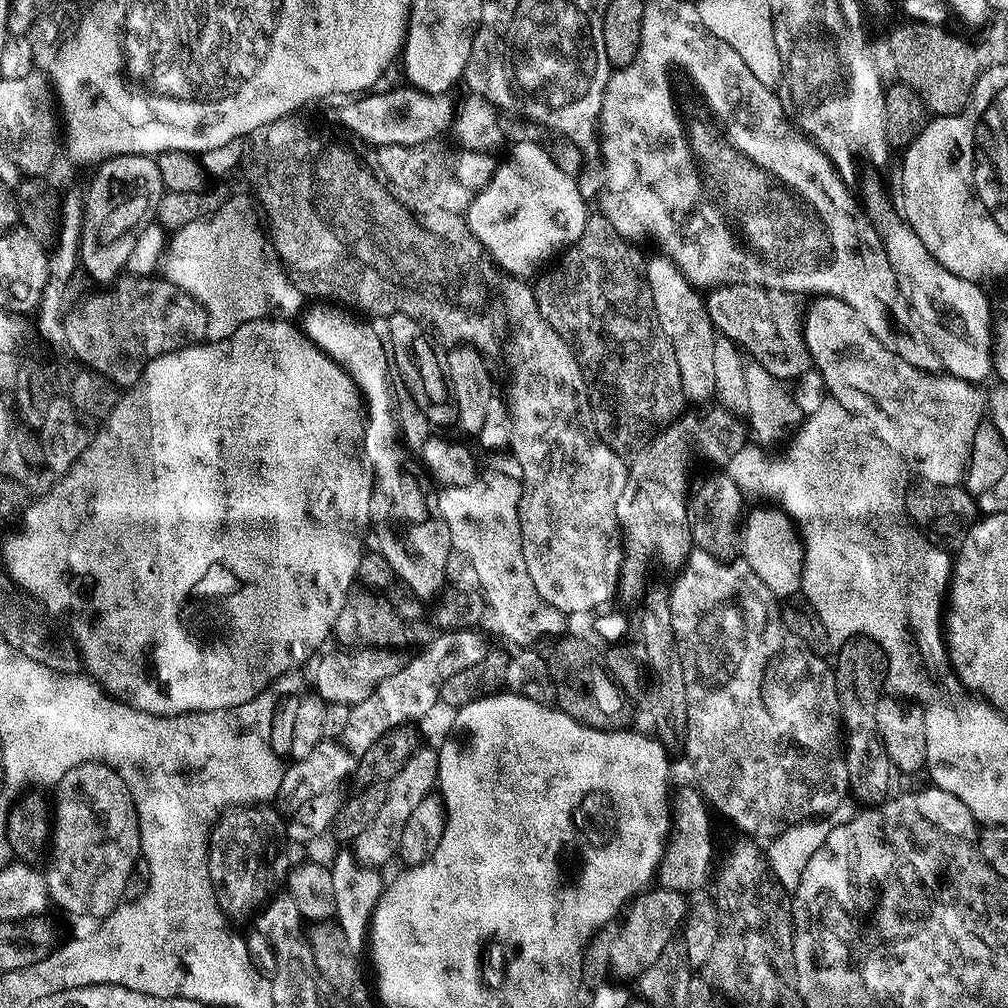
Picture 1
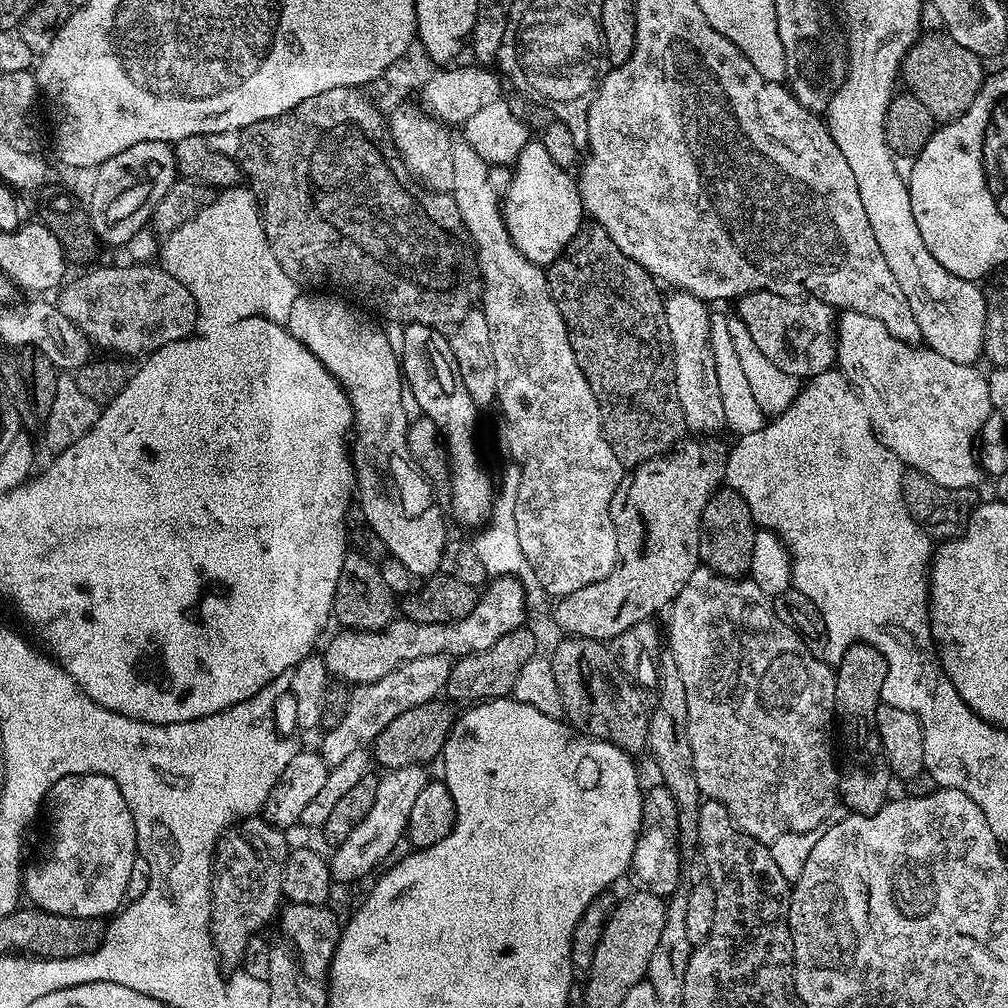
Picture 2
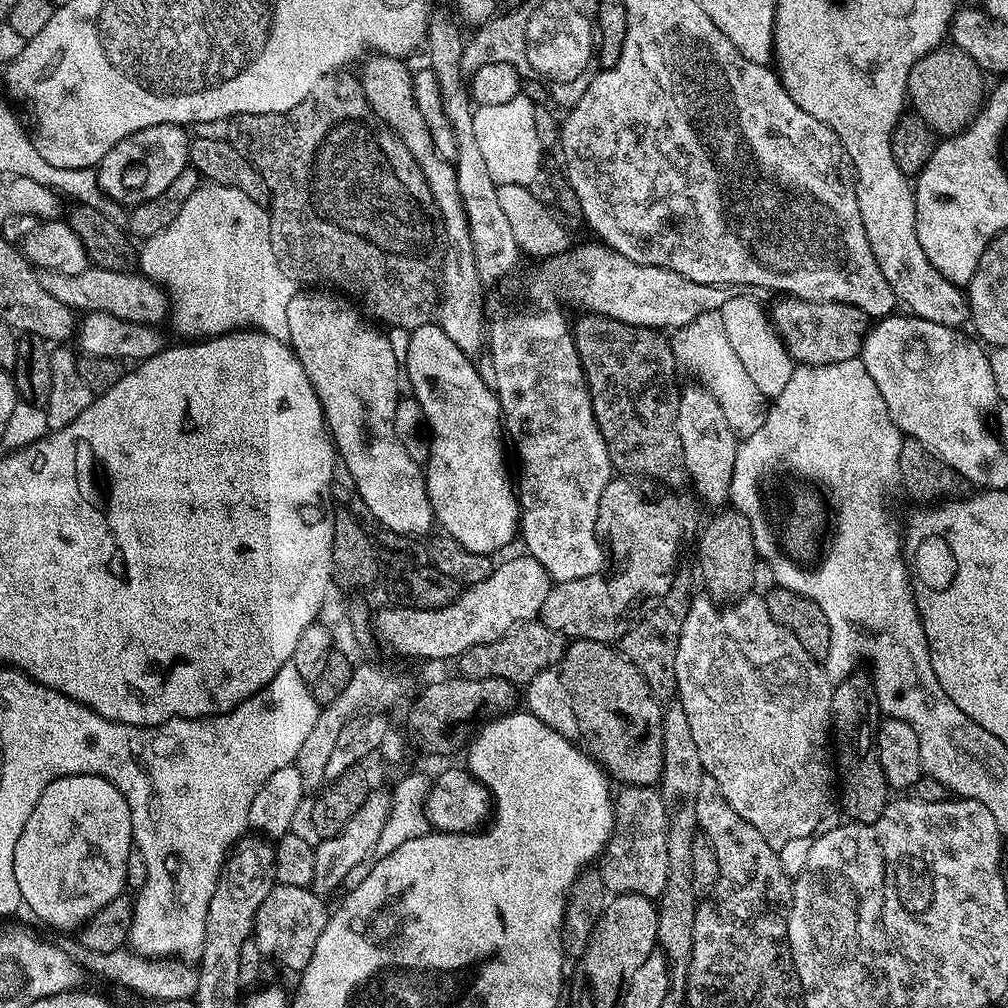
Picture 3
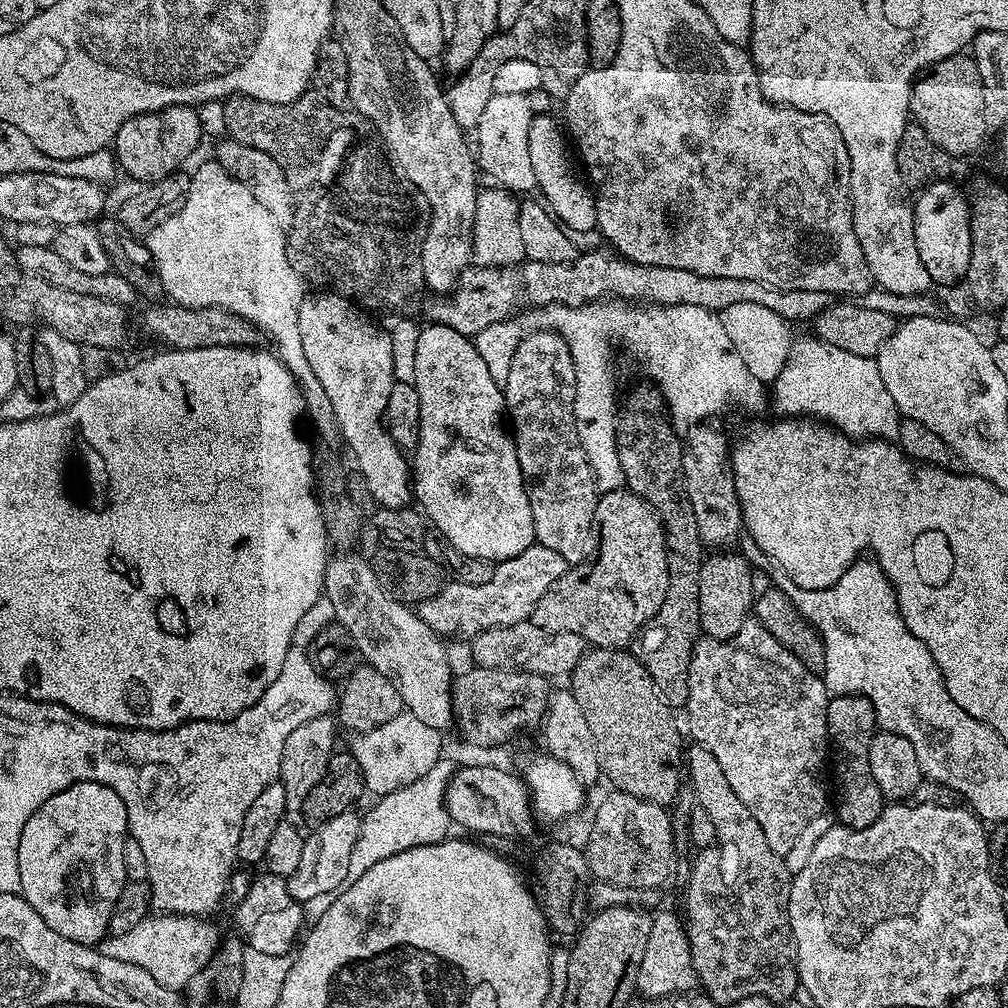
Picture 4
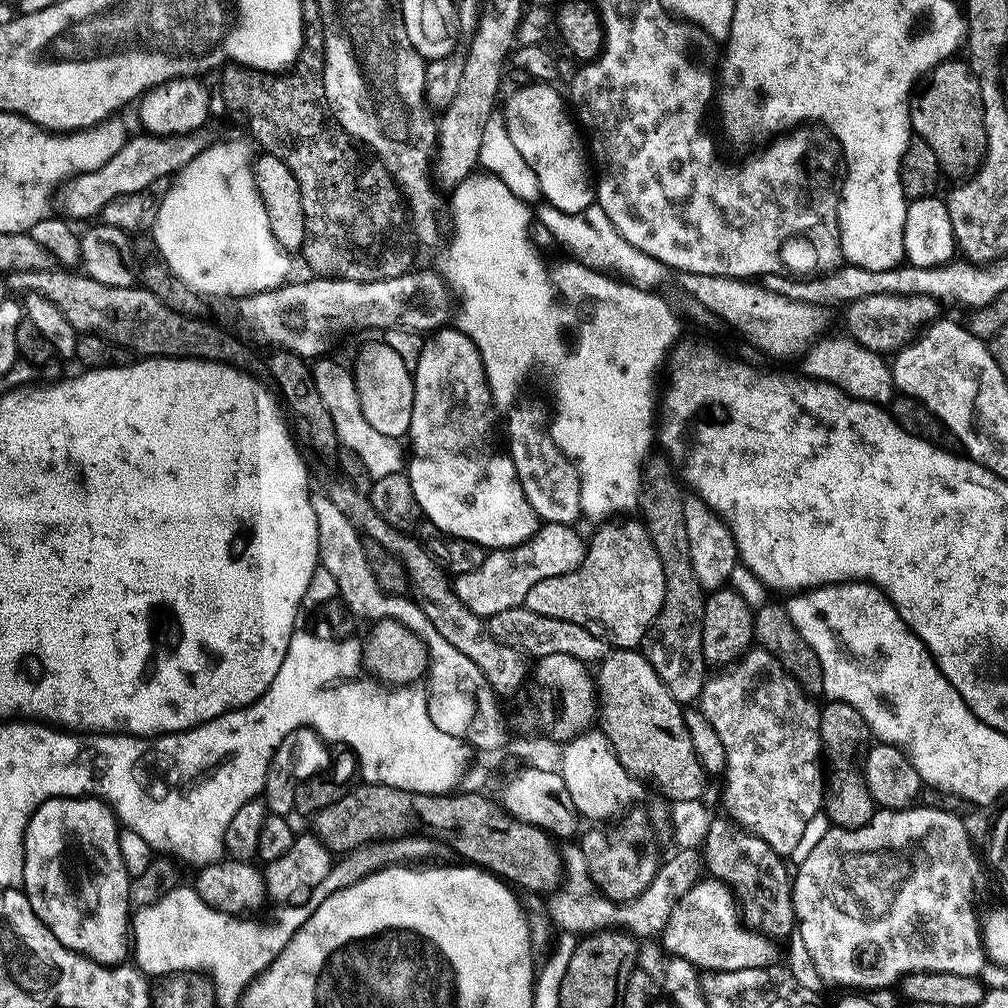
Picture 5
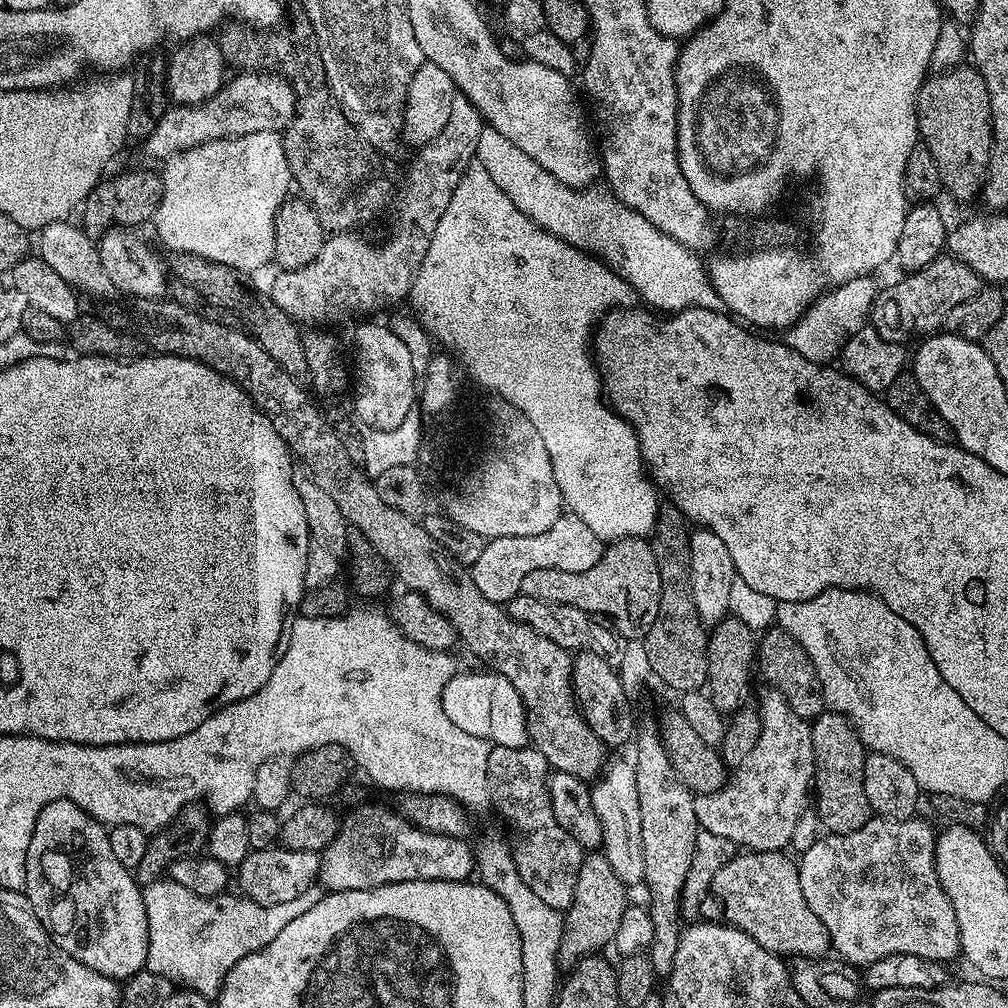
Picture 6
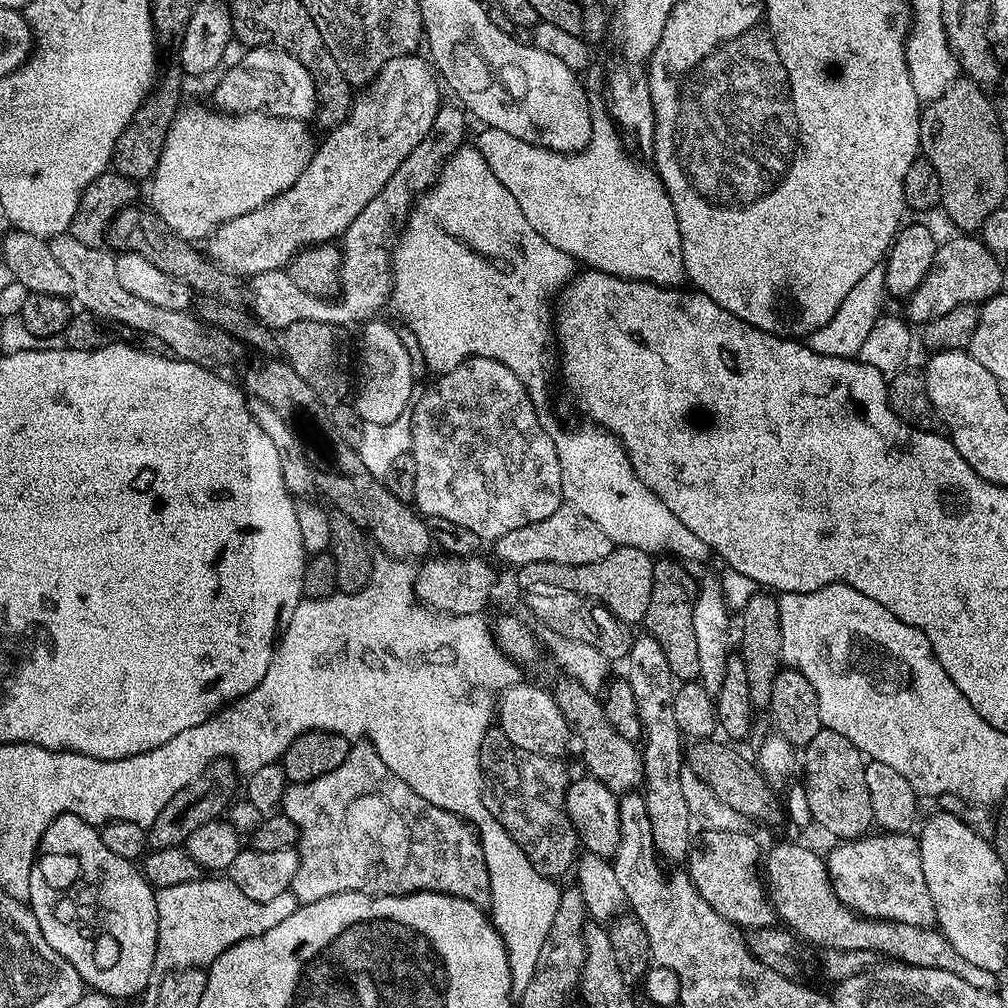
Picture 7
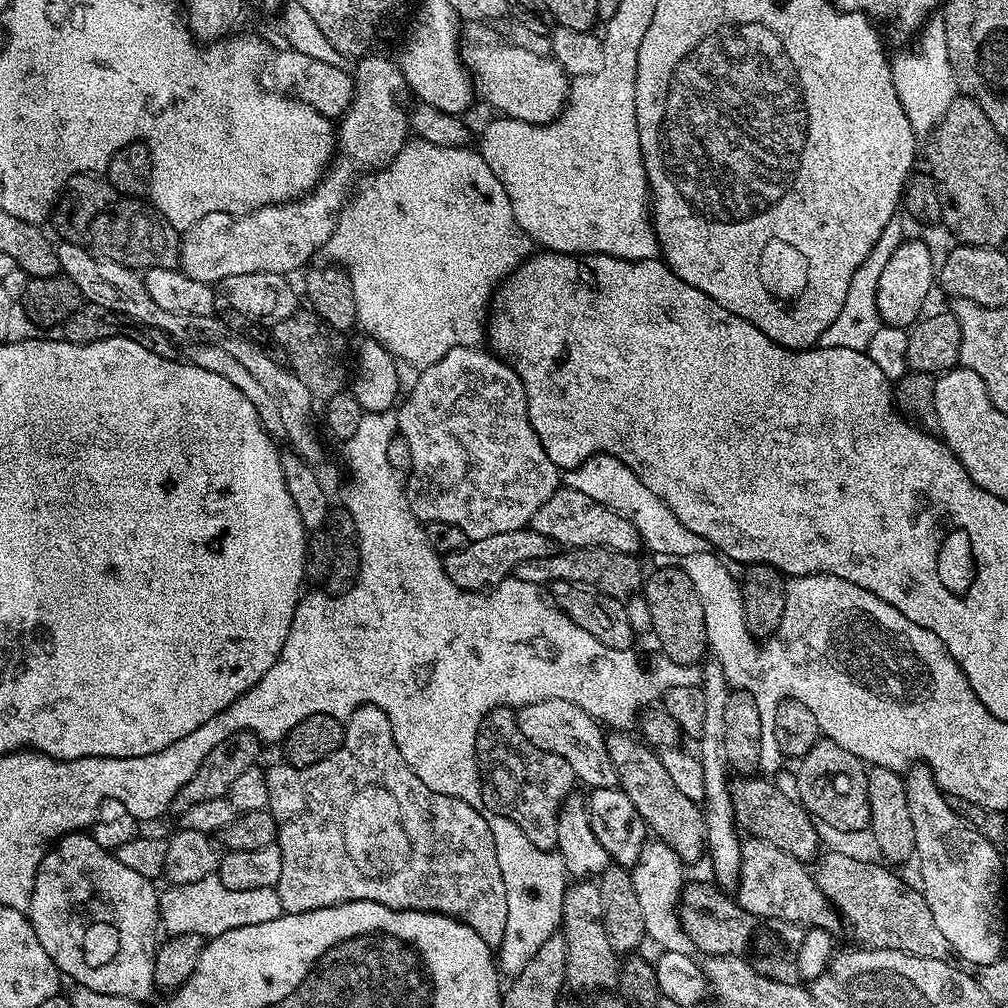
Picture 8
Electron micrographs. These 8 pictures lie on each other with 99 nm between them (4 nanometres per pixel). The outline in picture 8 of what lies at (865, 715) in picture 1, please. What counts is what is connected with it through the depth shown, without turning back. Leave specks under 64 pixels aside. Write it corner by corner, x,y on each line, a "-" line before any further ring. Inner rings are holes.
821,738
799,764
800,772
795,773
800,791
799,803
821,825
829,824
836,832
860,832
871,825
868,774
864,761
850,754
850,750
842,750
842,746
832,740

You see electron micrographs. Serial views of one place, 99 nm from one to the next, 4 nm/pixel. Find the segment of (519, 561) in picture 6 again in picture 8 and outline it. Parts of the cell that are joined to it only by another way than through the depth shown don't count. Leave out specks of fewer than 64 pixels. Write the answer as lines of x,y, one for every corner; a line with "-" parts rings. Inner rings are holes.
567,486
556,489
534,513
531,528
538,534
550,538
556,545
569,548
609,548
615,552
639,553
642,541
638,530
622,514
594,502
582,490

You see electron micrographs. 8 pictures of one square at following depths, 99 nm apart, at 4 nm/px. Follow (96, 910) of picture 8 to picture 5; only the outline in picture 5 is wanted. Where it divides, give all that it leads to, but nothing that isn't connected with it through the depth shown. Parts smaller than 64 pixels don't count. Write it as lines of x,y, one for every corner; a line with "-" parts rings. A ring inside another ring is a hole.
56,796
42,802
28,820
24,835
24,882
22,891
28,895
34,914
70,950
89,956
105,966
125,963
130,956
130,877
118,850
121,825
105,800
96,796

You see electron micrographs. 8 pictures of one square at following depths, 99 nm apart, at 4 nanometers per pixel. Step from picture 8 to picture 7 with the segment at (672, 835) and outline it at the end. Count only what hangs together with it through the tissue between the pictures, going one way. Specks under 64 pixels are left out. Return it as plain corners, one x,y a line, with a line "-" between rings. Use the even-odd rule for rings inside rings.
560,678
554,687
556,704
566,718
571,735
580,743
580,756
584,759
587,775
602,782
609,790
623,794
639,789
644,782
644,764
641,749
627,740
610,724
603,703
588,692
577,680

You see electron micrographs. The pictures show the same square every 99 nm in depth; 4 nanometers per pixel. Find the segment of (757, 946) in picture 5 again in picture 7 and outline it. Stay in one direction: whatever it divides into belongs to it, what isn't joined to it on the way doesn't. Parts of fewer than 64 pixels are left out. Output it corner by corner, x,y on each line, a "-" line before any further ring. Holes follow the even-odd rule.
776,844
768,853
762,856
762,880
766,885
766,896
776,907
775,915
780,915
785,925
801,941
809,940
812,944
817,944
820,950
830,948
840,948
846,950
874,951
884,958
891,958
893,961
909,964
910,966
922,966
923,968
937,968
946,970
950,967
950,949
948,939
943,932
935,930
933,927
919,928
909,924
895,924
892,920
874,920
865,918
846,905
841,904
836,897
836,891
832,889
832,880
828,876
828,866
823,855
819,856
812,848
807,848
804,844

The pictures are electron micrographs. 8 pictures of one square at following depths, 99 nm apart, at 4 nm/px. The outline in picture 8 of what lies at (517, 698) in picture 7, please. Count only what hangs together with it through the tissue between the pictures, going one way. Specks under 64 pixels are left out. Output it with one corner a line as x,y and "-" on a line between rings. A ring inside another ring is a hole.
547,700
525,704
516,712
518,726
522,734
542,750
552,751
570,762
576,780
582,785
593,788
614,788
618,781
616,771
610,762
610,754
605,733
600,733
601,725
582,706
574,706
574,702
565,700

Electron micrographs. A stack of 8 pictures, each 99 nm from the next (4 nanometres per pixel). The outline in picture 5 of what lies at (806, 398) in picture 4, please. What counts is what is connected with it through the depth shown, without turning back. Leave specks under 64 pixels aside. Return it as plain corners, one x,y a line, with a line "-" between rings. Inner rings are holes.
847,334
828,335
821,335
808,351
803,353
803,375
811,376
813,380
824,380
828,384
838,386
843,392
850,393
855,400
865,400
881,406
887,405
894,396
892,369
889,361
879,352
866,350

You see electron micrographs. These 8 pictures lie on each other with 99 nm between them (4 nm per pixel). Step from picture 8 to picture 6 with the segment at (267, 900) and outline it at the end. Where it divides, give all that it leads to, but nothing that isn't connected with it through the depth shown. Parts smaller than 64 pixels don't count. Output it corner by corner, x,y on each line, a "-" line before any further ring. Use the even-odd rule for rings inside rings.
161,878
143,889
148,923
148,963
146,968
203,996
220,994
226,974
242,958
264,948
306,907
301,898
278,906
262,906
243,895
221,894
215,898
190,894
171,878

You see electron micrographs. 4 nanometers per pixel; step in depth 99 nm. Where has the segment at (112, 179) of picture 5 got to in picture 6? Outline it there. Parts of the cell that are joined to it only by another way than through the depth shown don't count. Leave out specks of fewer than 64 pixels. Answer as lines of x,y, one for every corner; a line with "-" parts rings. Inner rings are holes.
244,70
229,79
208,100
201,104
179,104
165,107
160,121
148,136
143,137
144,152
152,160
167,162
180,152
190,150
211,140
230,140
233,136
258,134
259,132
280,132
288,127
296,113
296,91
280,74
269,74
264,70

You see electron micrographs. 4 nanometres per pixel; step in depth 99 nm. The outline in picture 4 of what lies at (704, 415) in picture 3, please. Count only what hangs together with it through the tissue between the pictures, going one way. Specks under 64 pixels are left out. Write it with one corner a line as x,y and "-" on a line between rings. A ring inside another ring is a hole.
701,422
691,425
683,437
684,445
684,489
688,495
690,506
694,510
694,522
698,522
698,534
700,540
709,549
724,550
739,538
744,528
744,511
740,509
738,494
732,477
732,462
730,459
730,442
716,428
711,428
711,423

